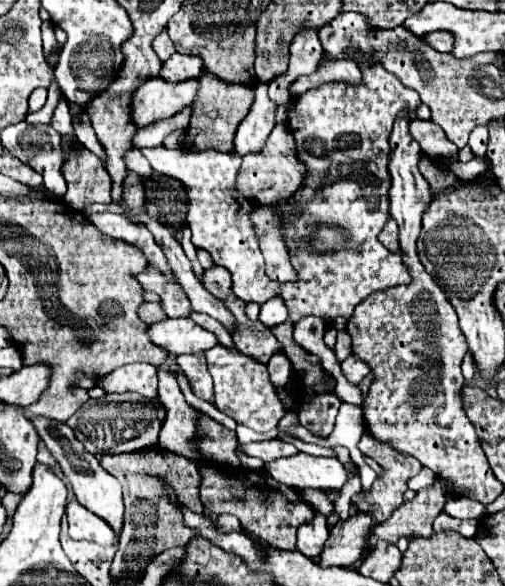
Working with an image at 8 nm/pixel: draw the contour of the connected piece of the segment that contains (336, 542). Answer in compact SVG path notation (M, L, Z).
M356 512L344 522L338 522L330 530L330 538L320 554L322 566L352 566L362 560L366 552L366 540L370 538L374 524L372 516L364 512Z

